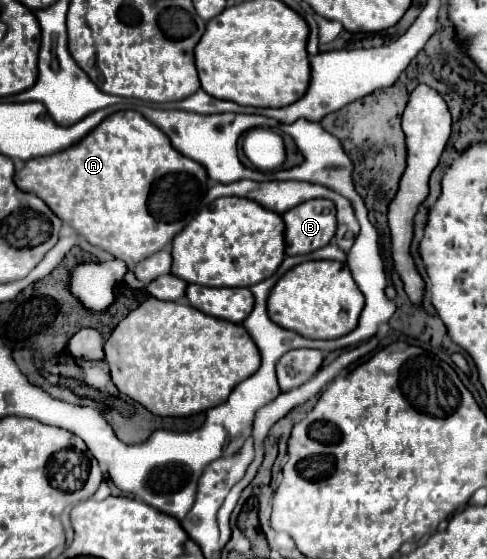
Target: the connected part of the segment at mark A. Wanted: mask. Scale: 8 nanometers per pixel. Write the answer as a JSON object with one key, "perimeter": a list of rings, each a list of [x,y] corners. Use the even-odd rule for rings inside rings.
{"perimeter":[[[136,110],[110,114],[78,144],[52,156],[28,160],[16,176],[20,190],[42,198],[58,218],[70,224],[90,244],[126,262],[128,274],[124,276],[124,282],[134,290],[142,290],[146,284],[134,276],[132,266],[170,244],[186,226],[186,214],[194,200],[200,200],[208,190],[208,174],[204,166],[182,156],[170,144],[168,136]],[[168,176],[172,178],[166,182],[174,182],[174,188],[182,188],[182,198],[178,200],[180,212],[176,208],[174,216],[168,216],[166,222],[154,218],[146,204],[152,184],[158,184]]]}

